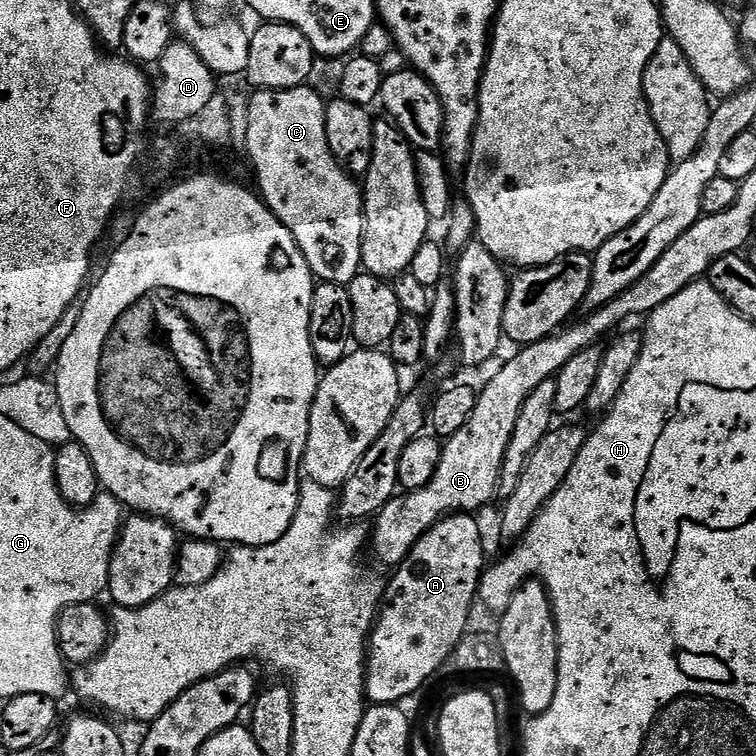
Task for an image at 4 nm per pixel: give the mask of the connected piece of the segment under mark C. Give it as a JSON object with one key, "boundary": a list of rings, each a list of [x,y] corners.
{"boundary":[[[307,86],[302,88],[291,88],[285,92],[266,92],[256,90],[251,93],[252,101],[247,101],[247,118],[249,126],[246,129],[246,154],[252,159],[252,168],[256,171],[256,180],[260,183],[258,187],[259,195],[262,197],[265,206],[275,214],[282,222],[282,226],[286,226],[286,230],[290,230],[290,234],[294,238],[294,242],[298,242],[298,250],[302,250],[302,254],[306,258],[306,262],[310,266],[313,277],[317,281],[326,284],[347,284],[362,271],[362,242],[364,241],[364,193],[361,185],[358,183],[357,177],[348,172],[334,158],[334,154],[328,145],[326,138],[326,118],[324,117],[324,109],[326,107],[325,97],[320,96],[313,88]]]}

